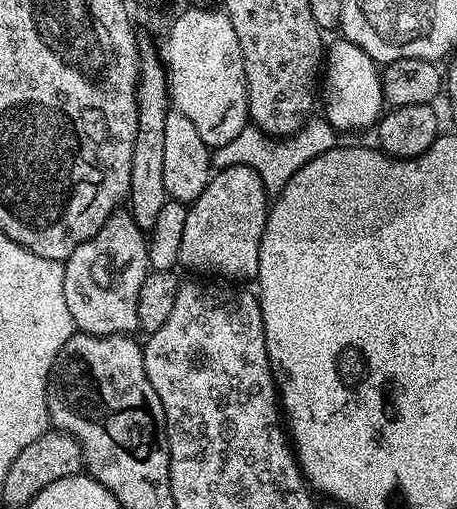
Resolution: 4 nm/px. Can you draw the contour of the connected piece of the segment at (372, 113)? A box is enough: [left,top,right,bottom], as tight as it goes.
[321,38,385,132]

